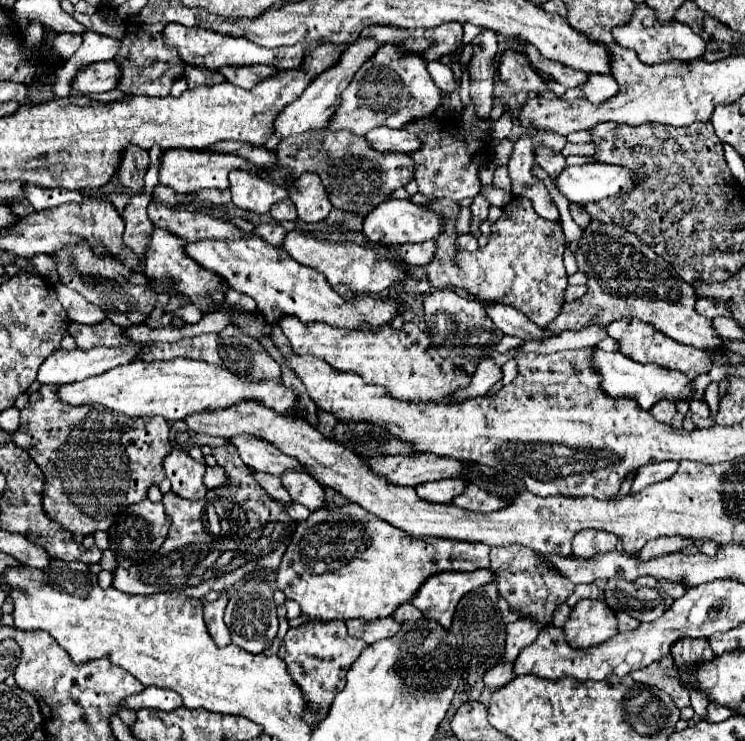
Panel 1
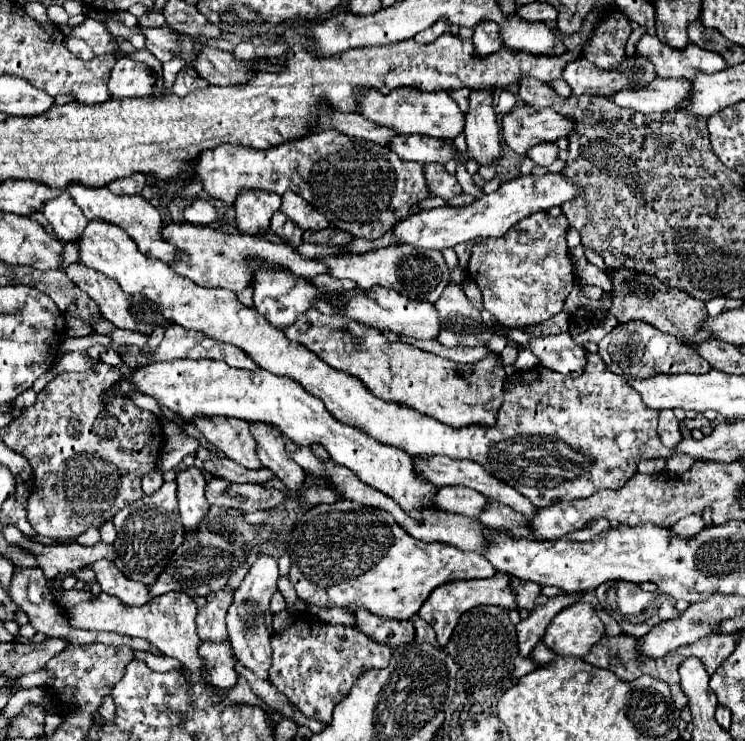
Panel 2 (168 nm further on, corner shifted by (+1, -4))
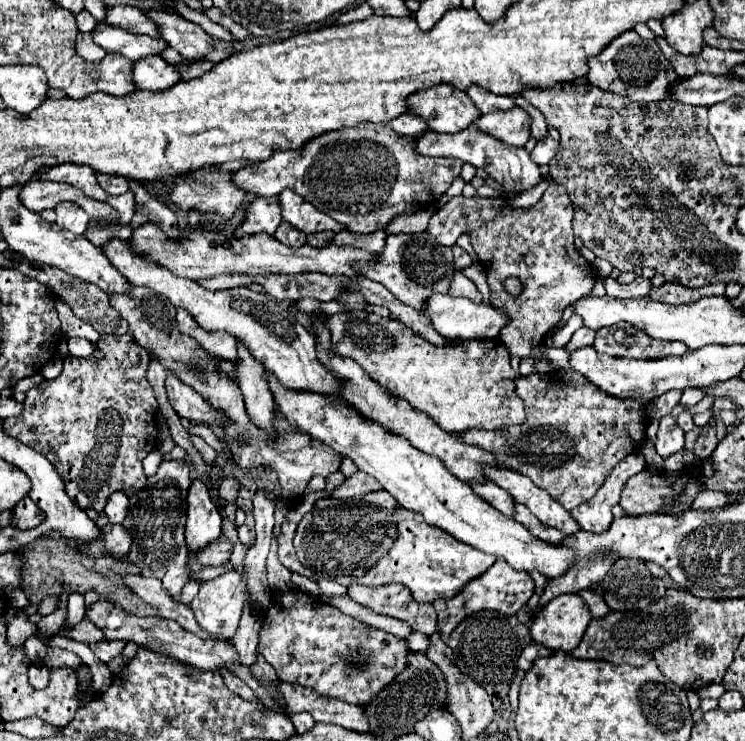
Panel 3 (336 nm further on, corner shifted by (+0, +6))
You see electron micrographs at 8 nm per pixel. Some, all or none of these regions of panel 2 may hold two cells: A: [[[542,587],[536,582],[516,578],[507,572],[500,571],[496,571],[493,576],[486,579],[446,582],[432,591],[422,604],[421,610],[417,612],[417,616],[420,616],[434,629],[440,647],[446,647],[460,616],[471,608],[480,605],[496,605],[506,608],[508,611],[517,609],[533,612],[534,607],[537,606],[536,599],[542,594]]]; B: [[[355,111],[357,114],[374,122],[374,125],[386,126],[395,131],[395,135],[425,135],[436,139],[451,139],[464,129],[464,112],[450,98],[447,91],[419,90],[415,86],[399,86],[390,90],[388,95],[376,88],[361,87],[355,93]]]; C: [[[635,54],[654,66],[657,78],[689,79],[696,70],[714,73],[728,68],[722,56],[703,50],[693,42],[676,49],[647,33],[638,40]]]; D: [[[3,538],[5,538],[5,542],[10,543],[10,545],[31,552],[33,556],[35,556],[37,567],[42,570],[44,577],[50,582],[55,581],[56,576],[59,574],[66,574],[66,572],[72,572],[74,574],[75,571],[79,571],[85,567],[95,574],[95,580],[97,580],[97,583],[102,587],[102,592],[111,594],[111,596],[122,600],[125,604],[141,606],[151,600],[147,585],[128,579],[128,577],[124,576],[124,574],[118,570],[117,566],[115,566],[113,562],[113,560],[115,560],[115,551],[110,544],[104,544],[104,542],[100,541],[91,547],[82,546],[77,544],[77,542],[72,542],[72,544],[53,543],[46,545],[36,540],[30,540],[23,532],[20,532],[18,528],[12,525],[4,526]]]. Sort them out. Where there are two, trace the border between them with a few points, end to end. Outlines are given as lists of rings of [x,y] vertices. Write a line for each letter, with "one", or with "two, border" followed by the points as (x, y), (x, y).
A: two, border (510, 575), (509, 588), (516, 608)
B: one
C: one
D: two, border (112, 560), (101, 557), (85, 567)

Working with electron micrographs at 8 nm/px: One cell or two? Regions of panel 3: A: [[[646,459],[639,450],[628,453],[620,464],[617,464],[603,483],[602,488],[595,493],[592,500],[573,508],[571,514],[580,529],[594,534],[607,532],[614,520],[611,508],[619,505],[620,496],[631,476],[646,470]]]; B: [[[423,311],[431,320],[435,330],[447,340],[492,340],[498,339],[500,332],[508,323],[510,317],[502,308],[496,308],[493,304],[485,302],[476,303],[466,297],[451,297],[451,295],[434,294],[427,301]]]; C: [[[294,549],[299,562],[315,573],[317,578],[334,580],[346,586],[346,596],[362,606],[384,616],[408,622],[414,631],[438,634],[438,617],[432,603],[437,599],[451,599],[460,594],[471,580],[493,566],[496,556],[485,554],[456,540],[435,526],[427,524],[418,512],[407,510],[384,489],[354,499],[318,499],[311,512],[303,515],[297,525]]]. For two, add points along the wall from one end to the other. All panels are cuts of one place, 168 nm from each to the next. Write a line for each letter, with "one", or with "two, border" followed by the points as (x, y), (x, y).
A: one
B: one
C: two, border (346, 587), (351, 583), (371, 586), (401, 583), (416, 601), (431, 603)

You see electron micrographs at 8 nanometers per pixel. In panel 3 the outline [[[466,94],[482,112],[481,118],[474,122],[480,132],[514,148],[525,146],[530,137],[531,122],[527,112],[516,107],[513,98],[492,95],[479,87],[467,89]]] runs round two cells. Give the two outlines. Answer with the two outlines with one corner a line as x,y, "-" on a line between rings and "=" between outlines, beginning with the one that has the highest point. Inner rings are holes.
471,87
467,89
466,94
471,100
474,100
482,114
498,111
498,109
505,111
516,108
515,100
510,96
492,95
492,92
487,92
483,88
=
519,107
482,114
474,123
484,135
514,148
523,148
530,137
529,115

